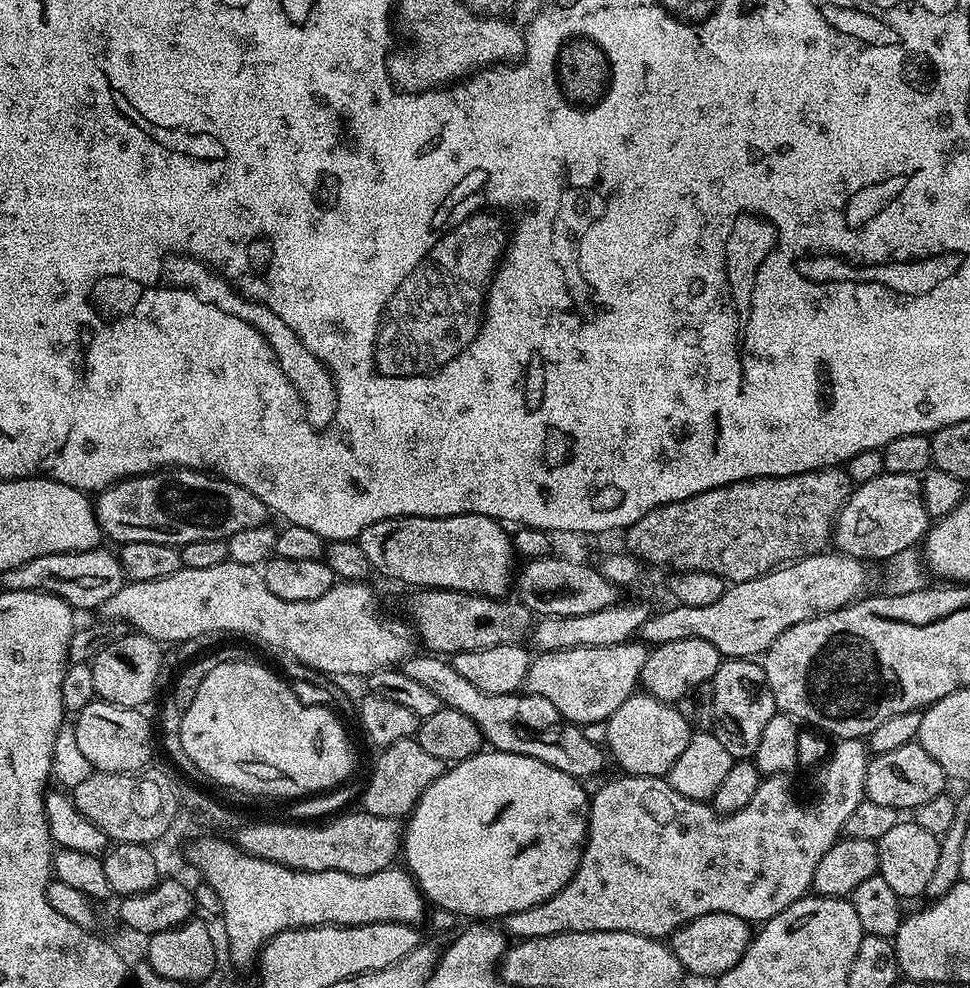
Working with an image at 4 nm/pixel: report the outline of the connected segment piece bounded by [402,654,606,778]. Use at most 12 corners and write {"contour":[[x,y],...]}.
{"contour":[[413,654],[406,678],[466,714],[495,751],[577,778],[605,749],[550,698],[482,694],[451,659]]}

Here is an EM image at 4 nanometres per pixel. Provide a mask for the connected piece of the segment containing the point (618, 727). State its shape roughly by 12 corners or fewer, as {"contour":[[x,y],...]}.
{"contour":[[637,691],[606,721],[621,773],[667,777],[694,728]]}

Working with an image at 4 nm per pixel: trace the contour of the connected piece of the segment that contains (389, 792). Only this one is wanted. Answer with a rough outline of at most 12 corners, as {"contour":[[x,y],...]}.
{"contour":[[414,738],[379,755],[363,811],[407,817],[446,771]]}

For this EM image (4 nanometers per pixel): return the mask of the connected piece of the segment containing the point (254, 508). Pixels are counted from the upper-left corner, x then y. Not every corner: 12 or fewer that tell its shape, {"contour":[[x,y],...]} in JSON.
{"contour":[[195,468],[119,480],[95,497],[117,545],[229,540],[266,502]]}

